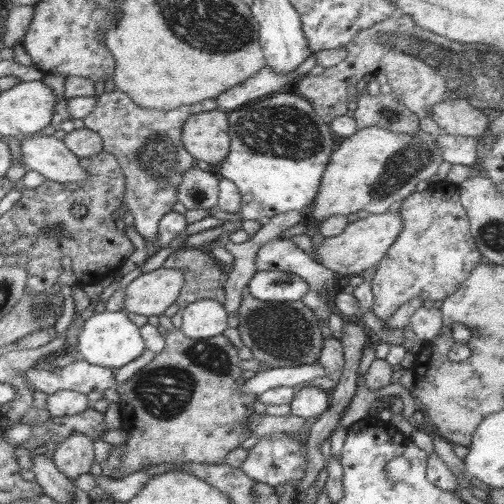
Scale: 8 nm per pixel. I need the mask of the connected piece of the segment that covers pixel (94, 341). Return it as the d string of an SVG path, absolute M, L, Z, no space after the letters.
M105 310L100 314L94 314L85 320L84 328L78 338L79 357L93 365L106 368L122 368L128 362L136 360L146 350L146 342L141 336L136 324L132 323L126 312L110 312Z

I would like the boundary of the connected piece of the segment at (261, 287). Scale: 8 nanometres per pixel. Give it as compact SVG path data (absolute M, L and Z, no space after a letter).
M257 271L246 286L246 290L259 301L302 300L309 291L308 283L296 274L280 271Z

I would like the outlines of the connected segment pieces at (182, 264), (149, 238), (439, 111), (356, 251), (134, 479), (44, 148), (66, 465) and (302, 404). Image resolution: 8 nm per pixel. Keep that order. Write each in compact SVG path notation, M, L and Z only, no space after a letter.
M202 247L178 249L168 256L163 267L182 272L184 286L176 299L177 308L183 309L187 304L202 299L215 300L223 305L226 302L224 285L219 282L224 267L207 249Z
M100 87L95 98L96 108L83 118L85 127L102 137L103 150L112 154L122 168L126 189L121 207L134 217L133 228L144 238L146 246L156 246L162 216L170 213L179 202L177 189L184 172L197 167L197 158L182 145L182 126L190 118L190 114L216 109L216 98L174 110L154 110L138 106L130 99L130 95L118 88L104 92Z
M462 97L434 103L431 115L442 132L448 135L480 138L489 134L490 122L484 112Z
M395 208L384 214L370 214L362 220L359 219L352 224L348 224L339 236L325 238L321 246L314 246L313 249L319 258L316 262L339 277L362 274L363 271L376 267L382 261L382 258L387 254L387 250L399 238L399 233L402 233L403 229L402 216Z
M144 469L119 479L105 478L103 475L95 476L96 484L108 493L113 502L128 502L146 486L152 478Z
M28 135L21 142L21 152L29 170L36 170L55 185L84 183L88 177L78 164L79 158L54 135Z
M75 432L56 445L52 460L62 474L75 481L80 475L90 473L94 456L92 439L84 433Z
M316 386L296 389L296 394L289 404L291 414L300 418L318 418L329 407L330 393Z

